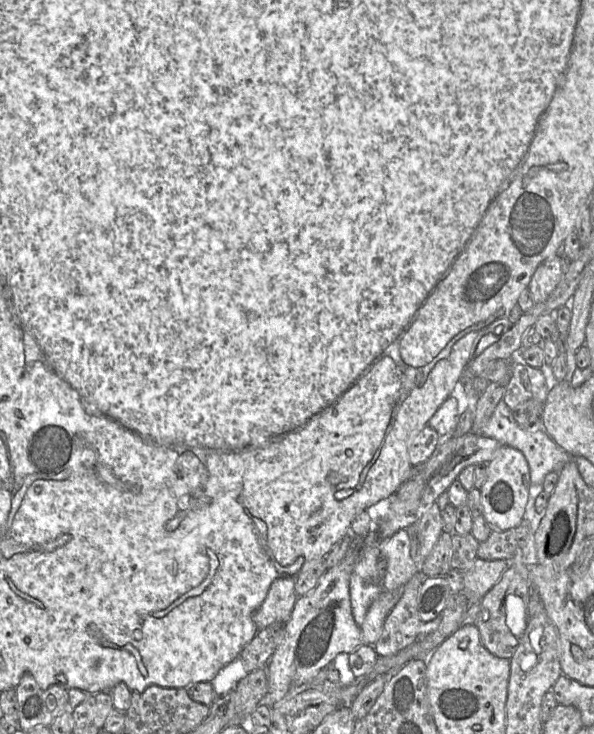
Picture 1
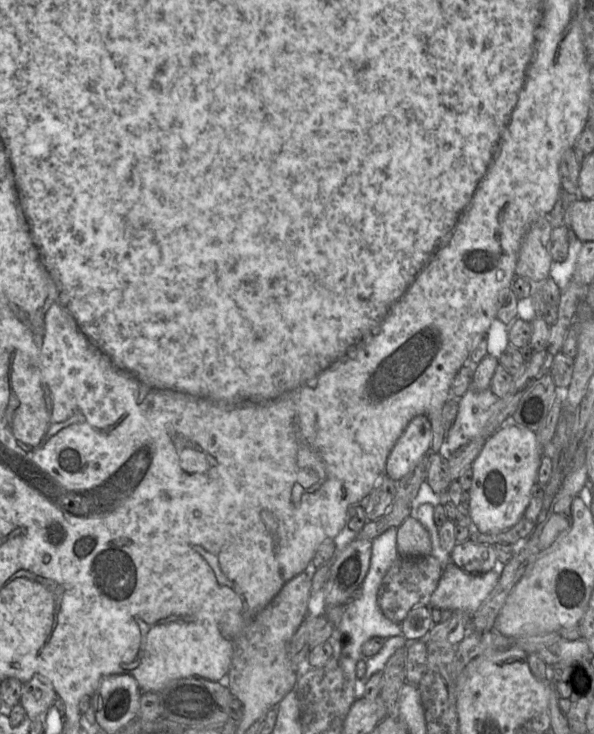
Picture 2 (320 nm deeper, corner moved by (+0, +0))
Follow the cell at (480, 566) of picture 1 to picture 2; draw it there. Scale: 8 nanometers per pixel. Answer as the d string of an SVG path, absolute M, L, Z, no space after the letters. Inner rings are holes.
M449 562L442 572L429 605L452 611L462 610L473 615L496 586L504 563L481 574L470 574Z

